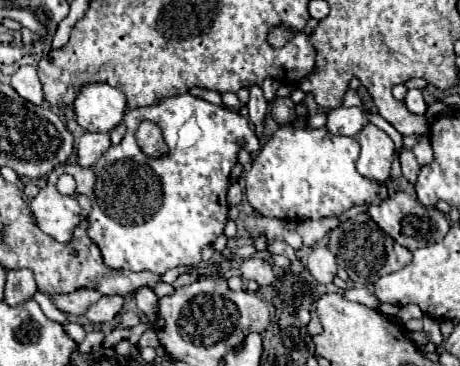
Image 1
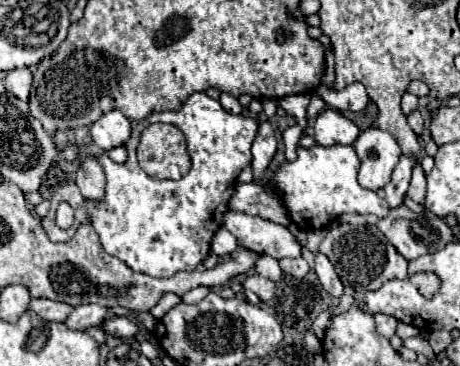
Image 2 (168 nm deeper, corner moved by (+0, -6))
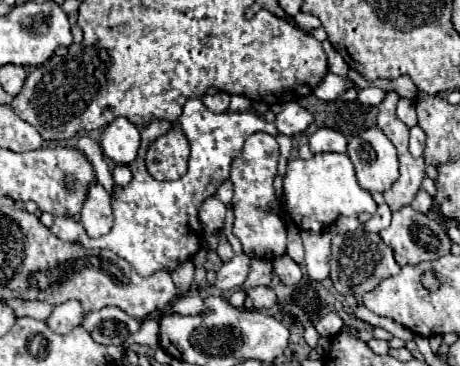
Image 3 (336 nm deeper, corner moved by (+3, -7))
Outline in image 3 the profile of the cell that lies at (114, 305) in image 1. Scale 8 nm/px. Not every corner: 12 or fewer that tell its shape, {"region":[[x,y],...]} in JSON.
{"region":[[76,301],[56,305],[46,319],[54,333],[66,335],[84,321]]}

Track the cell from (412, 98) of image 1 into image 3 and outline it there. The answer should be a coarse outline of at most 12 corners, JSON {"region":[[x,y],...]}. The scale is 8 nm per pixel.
{"region":[[418,125],[410,129],[410,153],[424,151],[424,131]]}

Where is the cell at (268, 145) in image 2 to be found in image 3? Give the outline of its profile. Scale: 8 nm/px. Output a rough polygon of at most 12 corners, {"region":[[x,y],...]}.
{"region":[[246,139],[232,163],[234,235],[248,257],[286,253],[278,199],[278,143]]}

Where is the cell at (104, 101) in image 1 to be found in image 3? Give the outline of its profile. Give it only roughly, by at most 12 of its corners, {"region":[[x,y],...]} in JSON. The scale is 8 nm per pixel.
{"region":[[124,117],[102,129],[100,147],[114,163],[132,163],[140,131]]}

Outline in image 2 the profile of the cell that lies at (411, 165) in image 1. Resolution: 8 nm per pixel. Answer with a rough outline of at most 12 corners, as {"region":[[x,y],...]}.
{"region":[[421,166],[413,170],[407,196],[425,202],[425,174]]}

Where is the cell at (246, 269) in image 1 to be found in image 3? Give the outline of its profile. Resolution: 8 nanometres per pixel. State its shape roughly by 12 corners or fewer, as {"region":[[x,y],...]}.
{"region":[[272,287],[248,289],[256,309],[270,309],[276,303]]}

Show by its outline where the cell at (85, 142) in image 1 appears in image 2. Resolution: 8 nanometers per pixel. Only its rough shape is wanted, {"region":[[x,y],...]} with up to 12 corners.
{"region":[[97,156],[79,162],[75,184],[85,200],[105,196],[103,168]]}

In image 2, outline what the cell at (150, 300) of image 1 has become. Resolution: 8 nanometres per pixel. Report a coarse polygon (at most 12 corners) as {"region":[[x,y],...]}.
{"region":[[165,294],[151,314],[159,320],[181,304],[177,294]]}

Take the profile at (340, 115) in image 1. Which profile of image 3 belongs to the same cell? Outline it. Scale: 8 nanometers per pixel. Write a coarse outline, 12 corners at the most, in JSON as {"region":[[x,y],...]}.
{"region":[[330,127],[310,135],[312,153],[346,151],[346,137]]}

